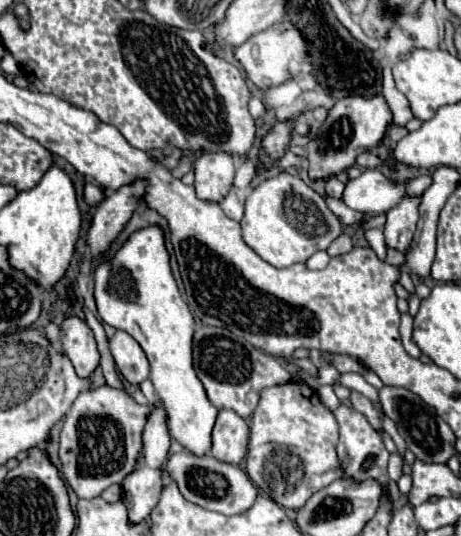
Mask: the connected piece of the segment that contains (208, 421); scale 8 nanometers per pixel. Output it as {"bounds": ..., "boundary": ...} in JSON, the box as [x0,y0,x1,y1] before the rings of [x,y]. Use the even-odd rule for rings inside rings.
{"bounds":[95,227,219,455],"boundary":[[[159,227],[135,231],[113,259],[97,267],[95,299],[101,321],[129,333],[145,351],[151,365],[149,379],[167,411],[171,437],[189,453],[207,455],[211,451],[211,433],[219,411],[207,399],[205,387],[193,369],[191,341],[195,321],[171,275],[169,253]]]}

